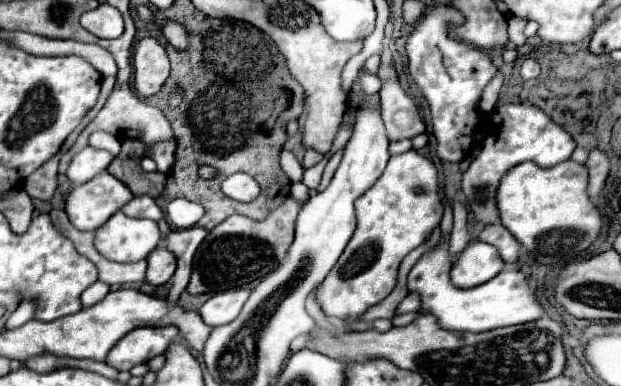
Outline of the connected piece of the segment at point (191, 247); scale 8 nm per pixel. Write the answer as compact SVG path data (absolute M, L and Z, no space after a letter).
M189 227L189 229L175 229L169 233L167 241L167 249L175 253L177 257L177 271L173 277L173 287L167 295L167 301L177 303L181 293L185 291L189 277L191 277L191 267L193 267L193 255L197 251L197 247L201 245L201 241L205 239L207 229L203 227Z

